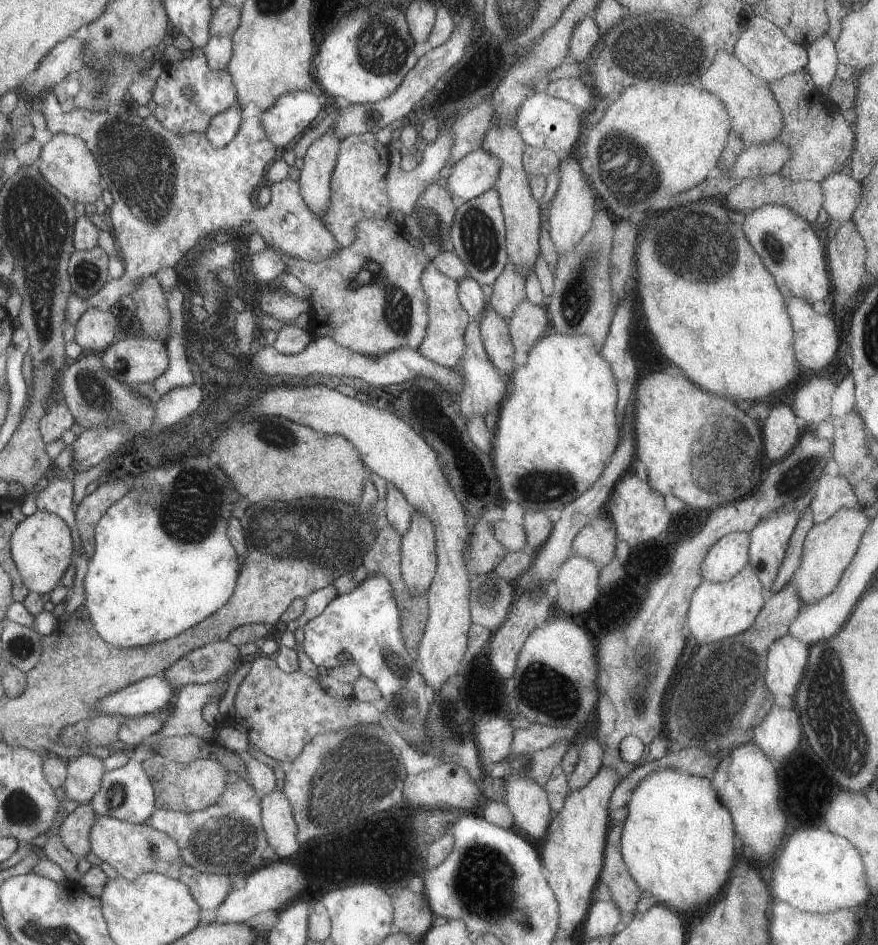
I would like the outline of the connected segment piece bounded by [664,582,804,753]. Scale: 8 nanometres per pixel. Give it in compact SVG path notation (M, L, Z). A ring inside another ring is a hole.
M790 582L784 588L770 595L766 595L766 600L762 610L755 618L754 624L743 633L721 640L720 643L704 644L700 646L698 652L694 652L694 660L690 660L690 668L682 672L682 680L678 680L678 688L670 692L670 700L664 698L664 718L670 720L666 722L668 734L666 736L671 742L678 742L682 748L707 748L713 753L731 751L746 743L752 742L754 729L762 724L766 715L771 711L774 698L766 690L765 670L766 657L771 644L789 634L790 625L800 614L803 600L798 594L797 586Z

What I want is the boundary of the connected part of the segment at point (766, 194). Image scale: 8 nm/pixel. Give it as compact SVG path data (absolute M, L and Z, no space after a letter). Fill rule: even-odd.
M782 174L744 179L726 196L728 206L730 206L730 208L734 211L740 211L748 214L749 212L754 212L757 208L766 205L780 205L793 210L797 215L806 219L812 226L816 224L818 212L822 210L824 202L823 190L819 182L792 182L782 176Z

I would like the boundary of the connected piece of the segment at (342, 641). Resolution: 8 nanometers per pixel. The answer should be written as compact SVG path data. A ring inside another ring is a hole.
M382 573L364 579L352 592L338 595L324 612L303 626L304 652L320 671L330 670L349 658L359 665L360 672L379 687L381 696L388 702L384 712L387 726L396 729L407 745L402 750L407 775L417 775L429 767L439 766L440 759L422 758L418 751L424 746L426 729L423 727L428 716L430 700L435 690L427 685L418 664L407 651L401 612L399 611L392 583Z

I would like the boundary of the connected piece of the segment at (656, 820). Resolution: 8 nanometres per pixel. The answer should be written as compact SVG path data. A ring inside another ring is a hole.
M665 768L654 771L634 789L628 805L629 815L623 822L620 852L632 878L645 895L653 896L654 900L660 902L662 905L669 906L679 914L686 914L686 912L690 912L694 908L700 908L704 904L712 904L722 894L721 891L725 888L729 878L732 876L732 866L734 866L734 856L736 856L734 854L734 821L730 811L726 808L726 805L722 804L718 793L710 785L711 781L707 778L701 779L700 777L690 776L679 770Z

